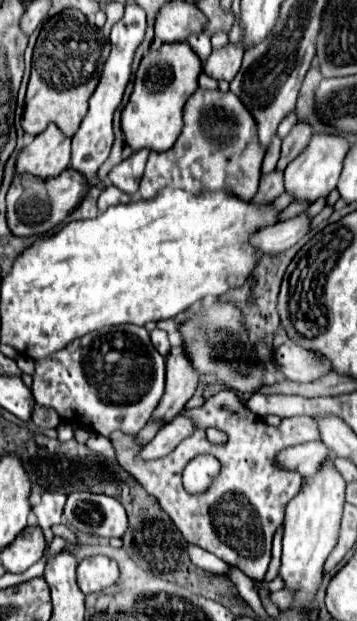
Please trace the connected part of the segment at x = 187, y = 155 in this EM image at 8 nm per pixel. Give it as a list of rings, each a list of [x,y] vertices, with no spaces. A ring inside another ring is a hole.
[[[197,88],[197,92],[185,102],[183,122],[185,126],[171,150],[149,154],[139,188],[141,198],[151,200],[159,188],[171,186],[183,188],[189,194],[199,194],[203,190],[227,190],[239,198],[251,200],[257,194],[265,148],[259,144],[257,124],[243,102],[231,90],[221,92],[217,88]],[[209,134],[227,136],[211,138]]]

